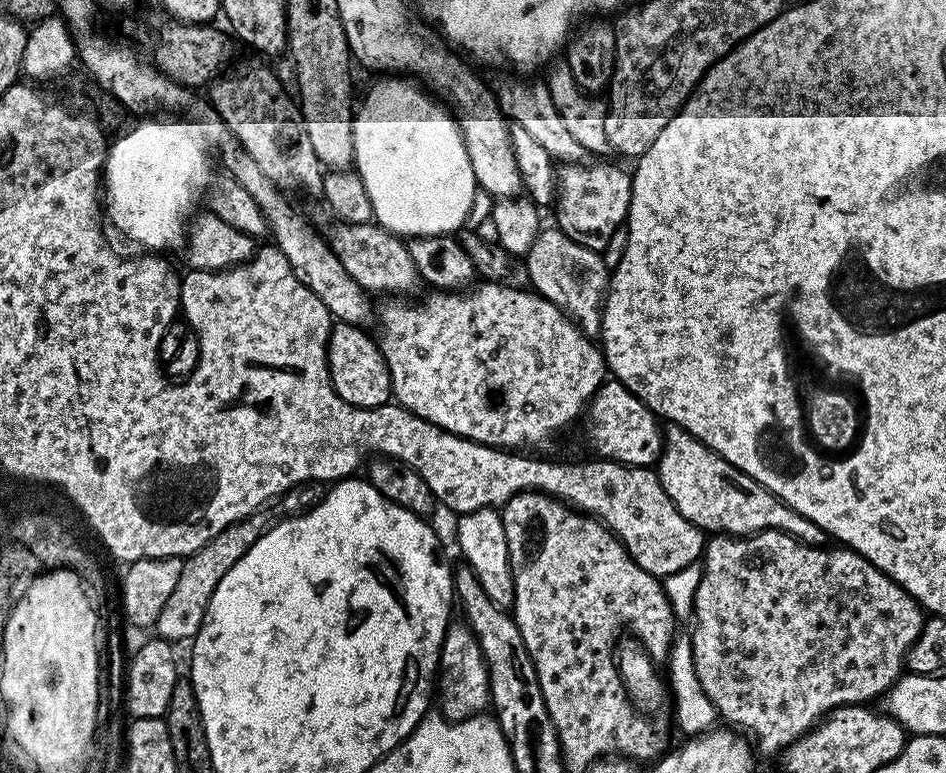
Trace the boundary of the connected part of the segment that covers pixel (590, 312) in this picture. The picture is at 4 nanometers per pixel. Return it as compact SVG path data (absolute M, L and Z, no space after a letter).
M559 226L545 227L534 238L534 246L530 248L526 257L529 270L529 282L537 296L544 296L551 304L558 306L571 320L576 321L576 325L582 329L585 336L596 338L600 335L600 323L604 317L604 297L608 294L608 282L610 270L606 266L601 253L590 250L574 238L570 238L560 229Z

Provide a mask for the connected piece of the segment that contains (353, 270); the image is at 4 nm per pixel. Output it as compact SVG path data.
M333 223L333 228L326 232L328 244L334 250L338 262L346 266L350 278L369 294L392 292L393 297L408 298L411 292L422 287L422 279L414 259L410 256L407 243L401 237L381 228L379 224L342 224Z

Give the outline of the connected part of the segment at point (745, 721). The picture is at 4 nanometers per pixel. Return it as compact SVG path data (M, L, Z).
M778 530L755 532L753 536L712 534L707 537L704 545L704 573L702 582L698 582L694 609L696 629L693 630L690 641L692 664L696 668L696 677L702 682L702 690L715 706L719 719L727 727L739 730L745 737L751 738L759 755L760 752L764 756L772 756L775 752L776 755L783 753L785 748L812 731L835 708L842 708L845 704L872 702L875 696L883 697L905 671L908 652L920 636L926 619L926 613L919 602L906 589L894 583L885 572L862 558L862 554L847 546L828 547L807 544Z

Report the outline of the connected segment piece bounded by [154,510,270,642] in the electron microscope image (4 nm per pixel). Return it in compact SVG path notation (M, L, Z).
M261 510L226 526L226 530L210 538L206 546L199 548L192 556L183 557L182 574L178 574L174 594L170 594L166 606L162 606L162 614L158 614L154 625L155 635L159 639L188 642L196 637L210 606L210 598L214 590L218 590L218 582L226 578L230 566L234 566L234 562L238 562L238 558L242 558L242 554L246 554L246 550L250 550L250 546L254 546L254 542L258 542L258 538L262 538L262 534L268 531L270 519L268 520L266 513L267 511Z

